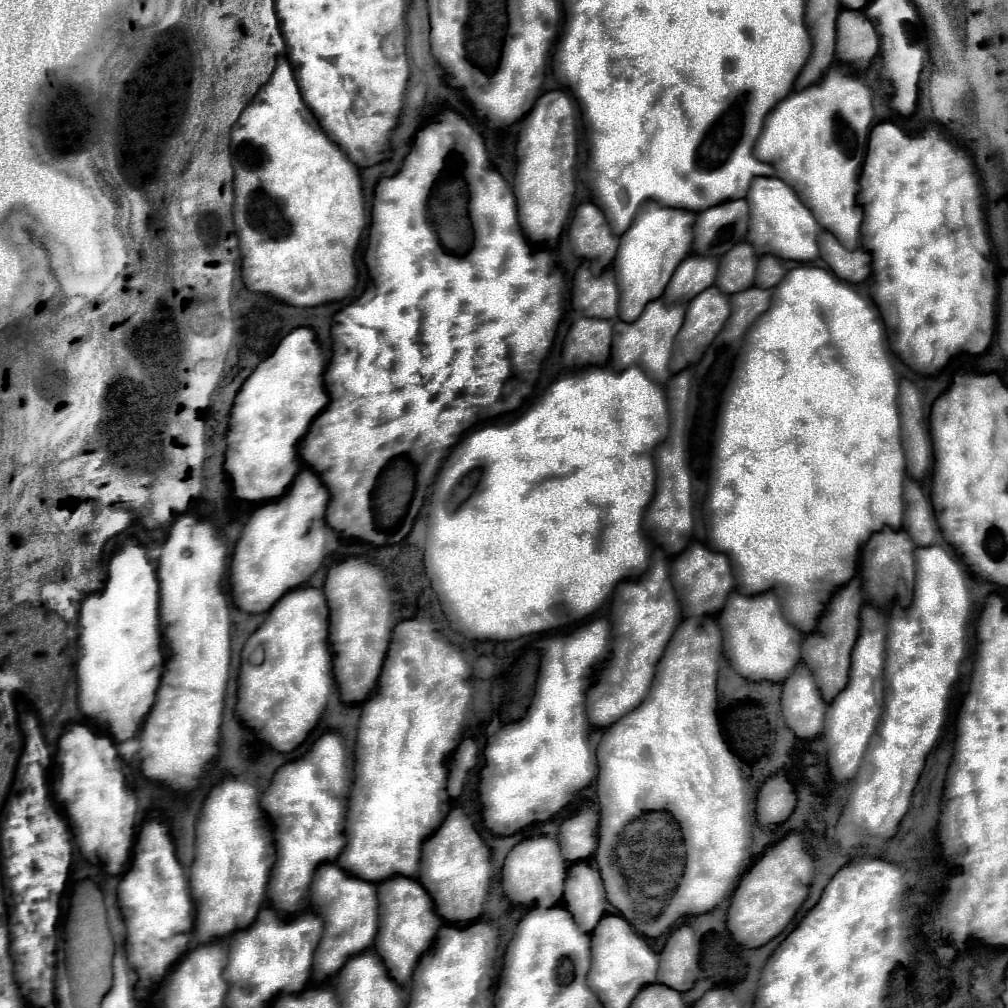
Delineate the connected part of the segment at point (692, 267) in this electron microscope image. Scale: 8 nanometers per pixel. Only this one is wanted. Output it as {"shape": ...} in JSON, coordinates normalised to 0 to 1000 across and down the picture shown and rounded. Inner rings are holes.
{"shape":[[[681,255],[669,275],[665,277],[657,299],[661,299],[661,303],[667,301],[683,301],[687,299],[692,291],[696,291],[696,287],[702,287],[704,283],[708,283],[710,277],[710,265],[712,259],[710,257],[702,257],[702,255]]]}

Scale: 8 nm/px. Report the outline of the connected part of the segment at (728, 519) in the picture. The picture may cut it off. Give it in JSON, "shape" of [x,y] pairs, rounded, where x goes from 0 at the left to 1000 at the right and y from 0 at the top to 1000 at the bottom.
{"shape":[[[804,263],[788,265],[766,287],[764,307],[758,313],[754,313],[752,318],[742,326],[738,334],[740,360],[734,368],[734,378],[728,384],[718,408],[716,432],[712,439],[712,469],[704,487],[706,523],[702,543],[722,553],[734,586],[738,586],[740,590],[768,586],[776,598],[776,608],[782,614],[782,618],[798,630],[808,628],[808,624],[812,624],[812,612],[815,612],[815,608],[819,606],[819,596],[823,596],[823,588],[827,588],[827,584],[835,584],[839,576],[847,574],[851,551],[855,541],[859,539],[859,533],[863,533],[867,525],[875,525],[875,521],[883,521],[883,525],[893,525],[897,509],[895,479],[899,471],[899,459],[893,438],[893,414],[889,404],[891,374],[877,348],[875,316],[869,307],[859,303],[859,299],[847,289],[843,281],[827,275],[829,273],[821,267]]]}

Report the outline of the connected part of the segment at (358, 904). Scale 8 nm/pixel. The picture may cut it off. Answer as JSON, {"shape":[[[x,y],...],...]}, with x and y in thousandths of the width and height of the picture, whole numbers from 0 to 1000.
{"shape":[[[331,856],[317,858],[308,878],[306,900],[312,902],[321,912],[321,926],[312,945],[312,961],[310,961],[310,977],[312,977],[312,973],[323,973],[323,969],[333,969],[335,961],[339,961],[339,953],[343,953],[347,945],[359,945],[359,941],[367,941],[371,926],[375,922],[373,876],[349,870]]]}

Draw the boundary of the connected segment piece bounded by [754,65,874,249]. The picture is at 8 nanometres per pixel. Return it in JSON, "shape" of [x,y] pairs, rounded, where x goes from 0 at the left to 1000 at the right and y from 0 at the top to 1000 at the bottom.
{"shape":[[[825,64],[813,82],[804,84],[796,90],[786,90],[760,114],[758,128],[748,144],[748,156],[752,156],[752,160],[756,162],[768,164],[770,176],[776,176],[776,180],[788,184],[792,195],[796,195],[796,199],[800,199],[800,203],[804,203],[804,209],[812,215],[812,223],[815,223],[815,227],[823,227],[823,231],[827,231],[827,235],[831,235],[831,239],[835,239],[839,247],[851,247],[855,207],[849,201],[849,191],[851,174],[859,156],[865,116],[865,94],[855,76],[839,64]]]}

